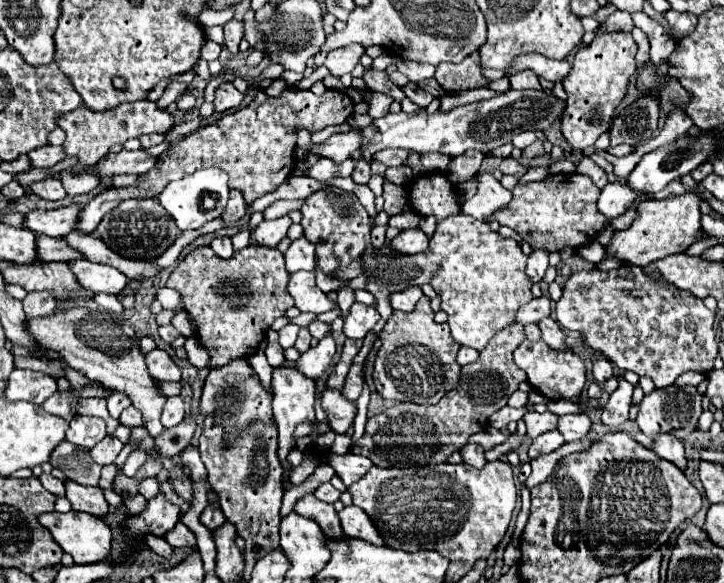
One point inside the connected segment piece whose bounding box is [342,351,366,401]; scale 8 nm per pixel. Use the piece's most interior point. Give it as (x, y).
(354, 384)

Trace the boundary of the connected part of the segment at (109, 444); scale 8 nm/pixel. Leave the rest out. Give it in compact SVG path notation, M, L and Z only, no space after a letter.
M104 437L92 451L90 451L90 455L92 455L92 459L96 461L96 463L100 463L100 465L110 465L110 463L114 463L114 459L116 459L116 455L122 451L122 441L120 439L116 439L116 437Z

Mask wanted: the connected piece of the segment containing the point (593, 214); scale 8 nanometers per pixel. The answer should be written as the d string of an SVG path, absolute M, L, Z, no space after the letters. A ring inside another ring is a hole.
M550 175L538 183L516 185L512 191L512 201L496 211L492 219L498 219L500 225L514 229L524 241L534 249L546 247L548 251L560 251L564 247L584 247L610 223L606 215L600 215L596 199L600 189L586 175Z

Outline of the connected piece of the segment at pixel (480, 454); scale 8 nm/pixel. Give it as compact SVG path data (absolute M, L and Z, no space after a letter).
M466 443L462 449L460 449L460 455L464 459L464 463L480 469L486 465L486 457L484 457L484 449L476 443Z

